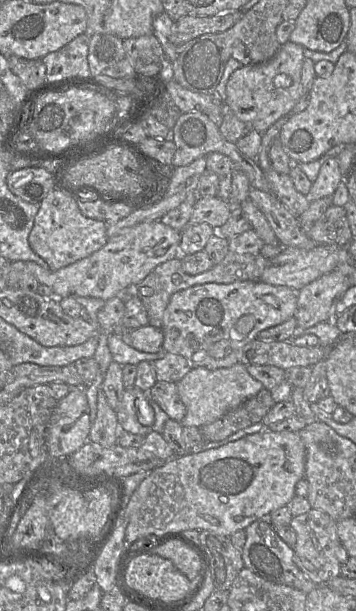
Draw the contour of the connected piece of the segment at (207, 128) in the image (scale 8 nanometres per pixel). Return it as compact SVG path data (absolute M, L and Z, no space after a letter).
M195 111L179 114L172 130L173 141L176 145L173 166L186 166L199 157L207 156L210 153L221 153L232 160L233 168L237 168L246 174L251 187L261 191L271 192L264 172L257 164L257 157L256 159L251 159L244 155L234 142L226 140L220 133L219 126L206 113Z

